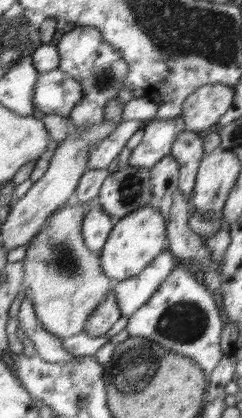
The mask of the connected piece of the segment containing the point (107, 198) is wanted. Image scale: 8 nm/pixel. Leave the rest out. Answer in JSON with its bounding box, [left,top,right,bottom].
[98,167,152,225]

